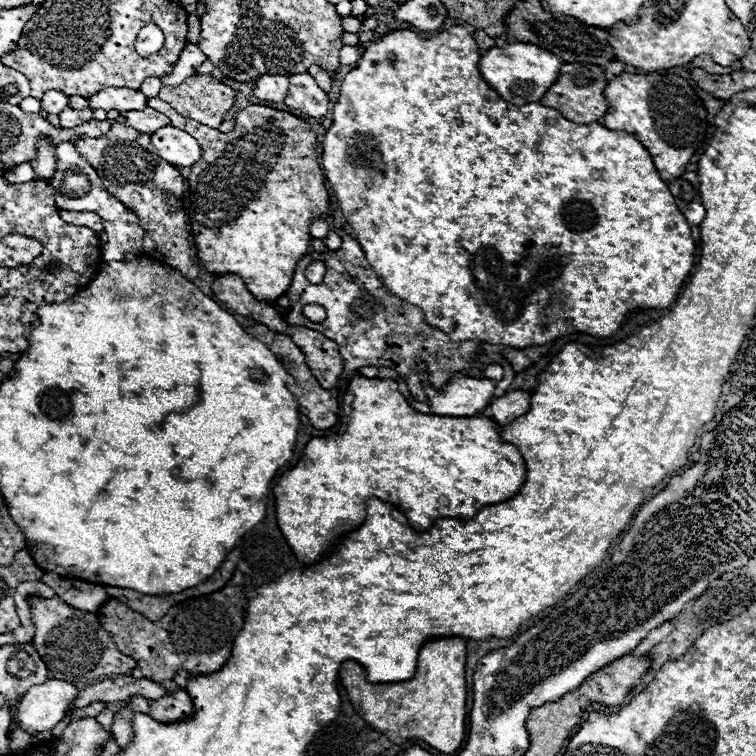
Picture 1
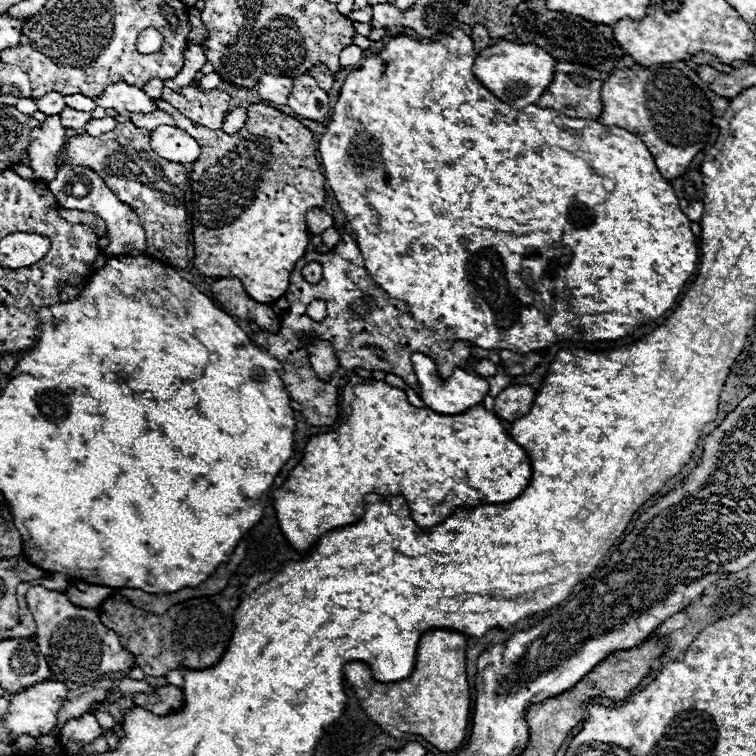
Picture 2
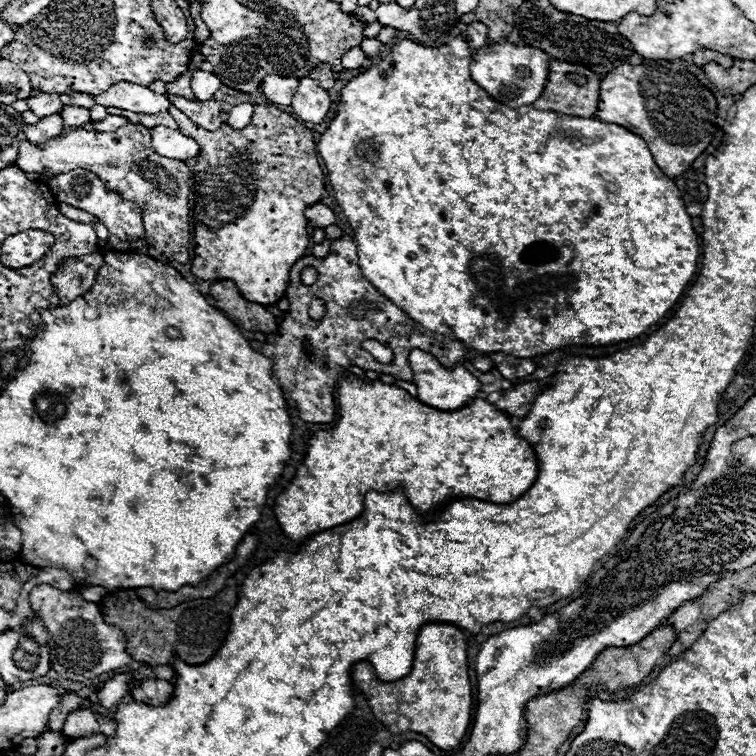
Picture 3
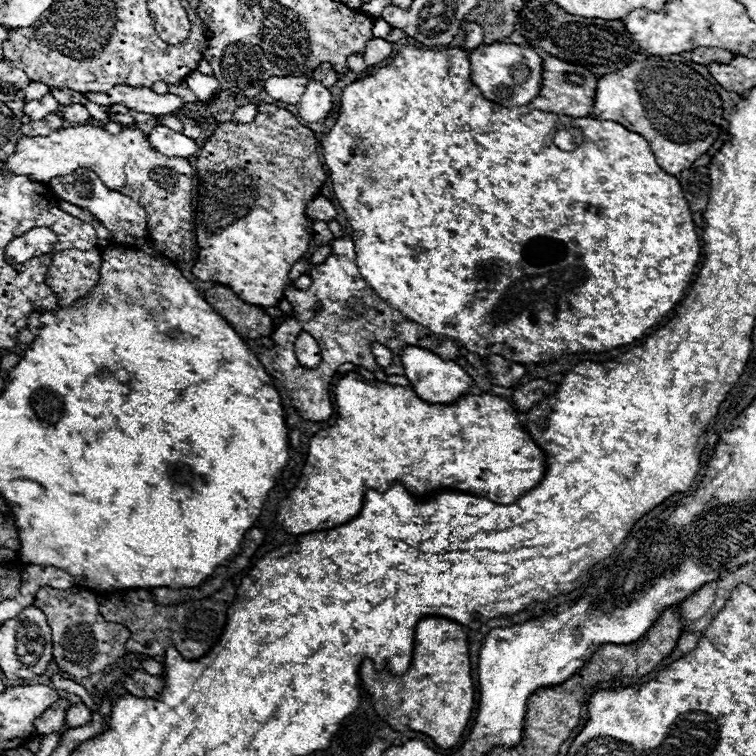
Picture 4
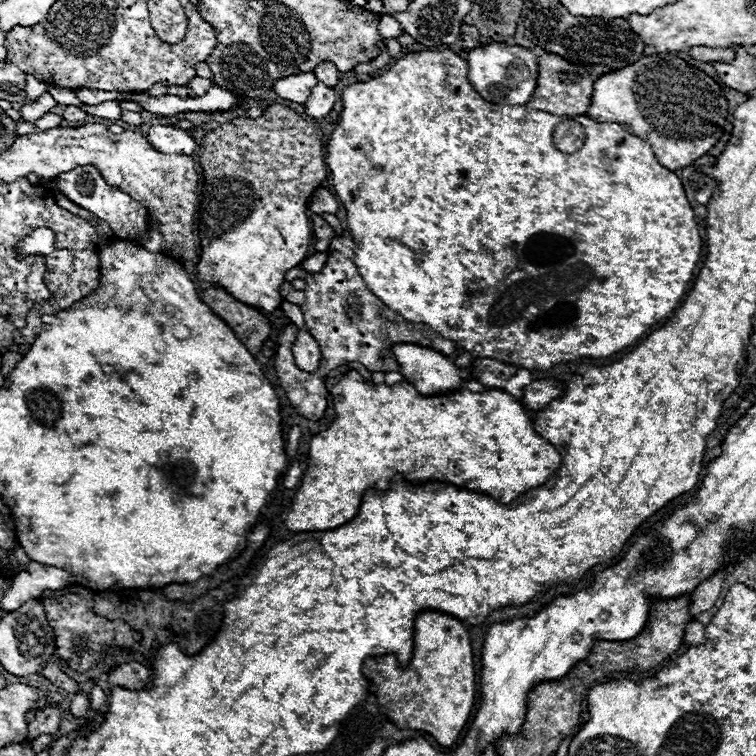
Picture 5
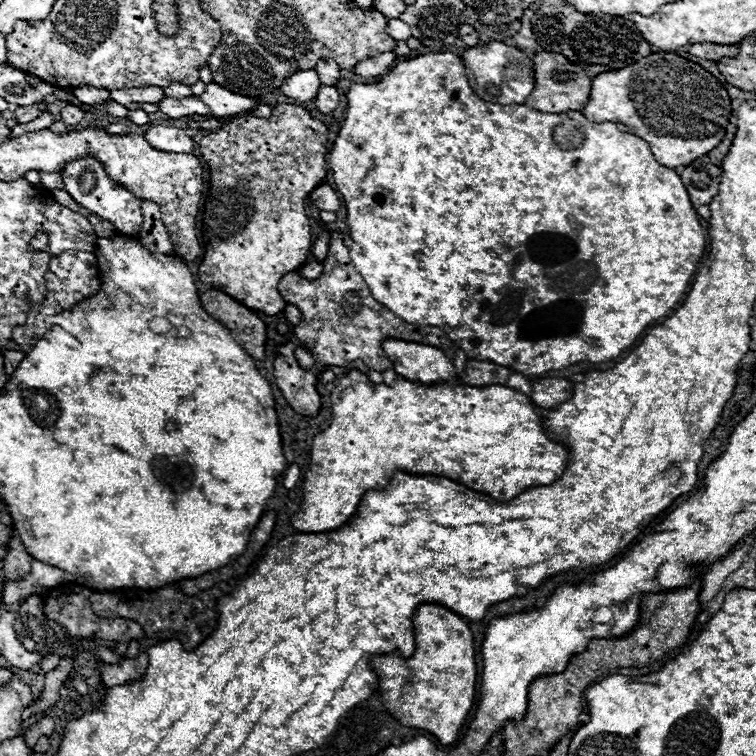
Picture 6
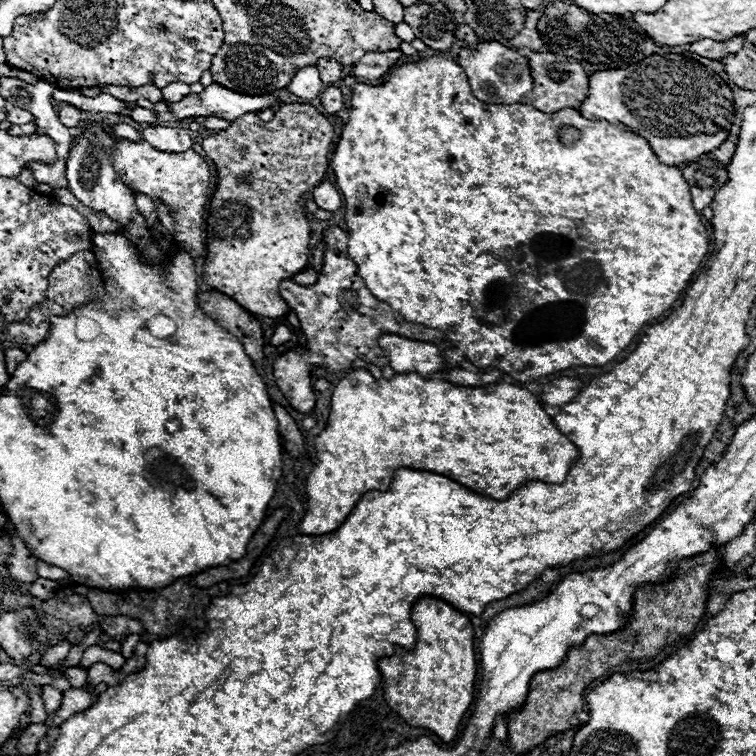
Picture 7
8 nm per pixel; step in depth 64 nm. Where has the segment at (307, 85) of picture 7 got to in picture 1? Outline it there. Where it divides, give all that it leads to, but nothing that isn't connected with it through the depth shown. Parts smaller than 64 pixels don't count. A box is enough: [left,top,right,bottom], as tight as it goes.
[252,74,288,102]

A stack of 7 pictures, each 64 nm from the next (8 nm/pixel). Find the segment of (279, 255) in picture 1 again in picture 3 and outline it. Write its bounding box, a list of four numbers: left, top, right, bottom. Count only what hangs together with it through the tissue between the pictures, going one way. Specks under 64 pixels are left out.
[168,104,326,304]

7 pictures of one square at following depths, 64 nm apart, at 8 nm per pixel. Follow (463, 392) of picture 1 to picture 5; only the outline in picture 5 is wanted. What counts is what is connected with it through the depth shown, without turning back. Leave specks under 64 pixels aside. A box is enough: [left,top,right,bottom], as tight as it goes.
[392,344,464,396]

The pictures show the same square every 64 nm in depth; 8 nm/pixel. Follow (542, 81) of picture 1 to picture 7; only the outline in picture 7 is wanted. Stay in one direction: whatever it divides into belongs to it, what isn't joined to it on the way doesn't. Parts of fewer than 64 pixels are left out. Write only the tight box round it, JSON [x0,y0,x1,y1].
[458,42,532,104]

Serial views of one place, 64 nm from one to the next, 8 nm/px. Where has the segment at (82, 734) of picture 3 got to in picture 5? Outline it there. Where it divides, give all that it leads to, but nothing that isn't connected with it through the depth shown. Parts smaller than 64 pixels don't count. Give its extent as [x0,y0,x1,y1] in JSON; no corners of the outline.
[70,692,90,718]

